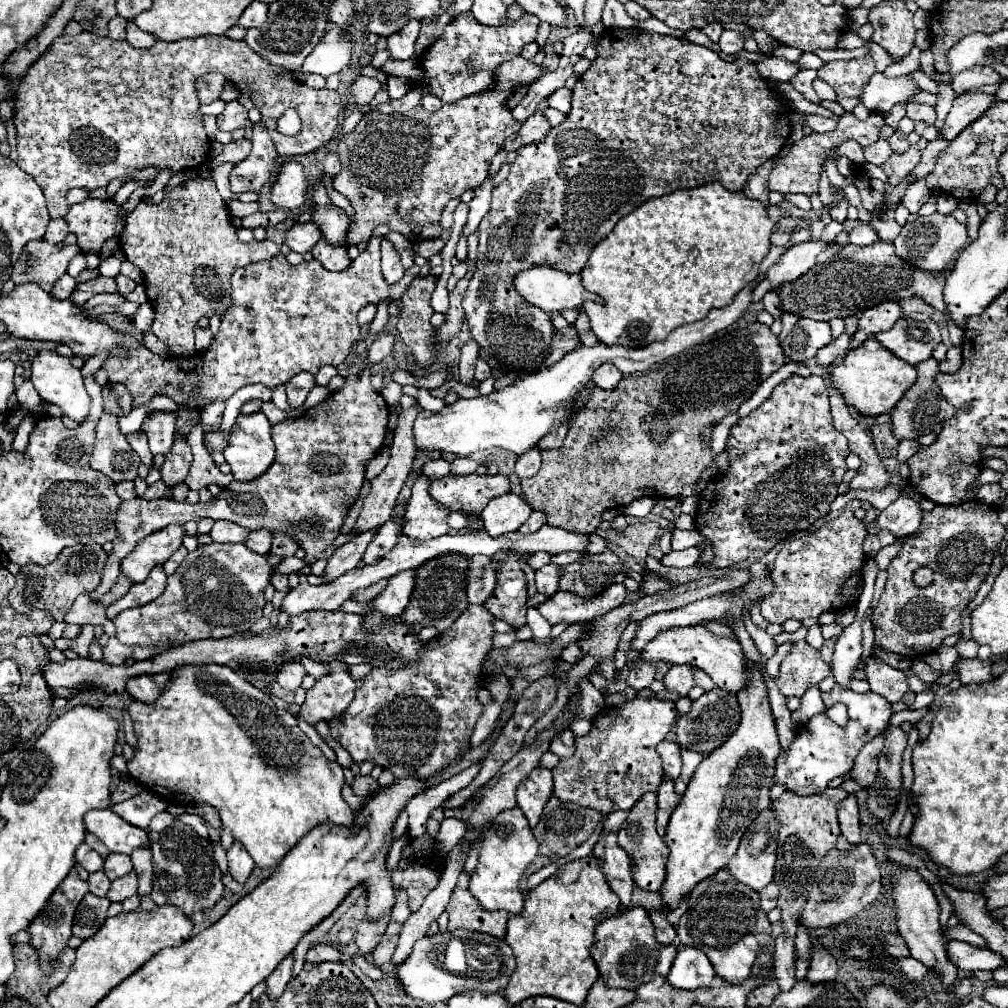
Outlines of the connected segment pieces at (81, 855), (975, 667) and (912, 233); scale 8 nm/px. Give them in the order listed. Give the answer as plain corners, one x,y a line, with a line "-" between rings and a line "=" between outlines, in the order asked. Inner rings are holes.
82,842
78,848
76,848
76,864
80,864
82,868
86,868
88,872
96,872
104,866
104,860
98,852
94,852
86,842
=
958,660
958,676
962,684
972,684
972,682
988,682
992,680
992,662
990,660
=
934,212
932,216
916,216
912,222
904,224
902,232
894,240
898,256
914,264
916,268
922,268
926,272
944,272
950,262
956,260
958,252
966,246
968,234
966,226
960,224
952,214
938,214

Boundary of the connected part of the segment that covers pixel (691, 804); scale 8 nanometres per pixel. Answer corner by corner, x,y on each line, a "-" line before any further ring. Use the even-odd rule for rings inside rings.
746,660
746,668
750,668
750,684
736,694
742,708
742,722
738,730
704,758
680,804
670,816
664,836
670,856
666,864
666,880
660,888
664,912
678,908
696,884
726,868
728,860
736,854
746,828
764,808
770,806
774,760
780,754
780,742
762,672
752,660

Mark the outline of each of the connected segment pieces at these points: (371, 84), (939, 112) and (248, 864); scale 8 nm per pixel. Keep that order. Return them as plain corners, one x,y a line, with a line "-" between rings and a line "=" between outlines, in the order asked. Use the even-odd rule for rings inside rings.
358,76
350,86
350,94
352,94
354,102
360,106
370,104
378,90
380,90
380,82
376,78
368,78
368,76
=
940,84
940,92
937,94
936,120
934,125
941,129
944,121
956,98
956,92
950,88
950,84
=
234,840
234,844
230,846
230,850
226,854
228,854
228,872
232,874
232,878
236,882
244,884
254,868
252,856
246,852
242,842
238,842
238,840

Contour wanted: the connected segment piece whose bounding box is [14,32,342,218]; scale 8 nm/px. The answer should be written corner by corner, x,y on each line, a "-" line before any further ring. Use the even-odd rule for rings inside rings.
82,32
78,36
58,36
58,40
54,40
54,44
50,44
50,48
40,56
40,60
36,60
28,74
24,76
22,84
18,86
16,94
14,94
14,124
16,124
16,130
18,130
18,166
30,174
36,184
42,188
44,196
46,196
46,208
48,208
48,214
50,218
64,218
66,216
66,210
70,210
70,204
66,202
66,194
68,190
72,188
102,188
102,186
108,186
110,180
118,178
118,176
130,176
146,166
158,166
160,170
166,170
170,168
174,174
182,172
182,170
188,170
188,168
198,168
202,166
206,160
208,160
208,154
210,154
210,140
206,136
206,130
202,126
202,114
198,112
198,106
190,106
190,86
194,84
194,80
204,74
204,72
220,72
226,76
228,82
236,84
240,88
242,94
250,96
254,106
262,112
262,122
266,124
266,128
270,130
270,136
274,140
274,146
278,150
280,156
296,156
296,154
308,154
308,152
314,152
322,146
326,146
334,132
336,132
336,126
338,126
338,112
340,112
340,94
334,92
334,90
328,90
328,88
322,88
322,90
314,90
314,88
308,88
306,84
298,82
288,70
284,68
278,68
278,66
272,66
268,64
266,60
262,60
262,56
258,56
256,52
250,52
250,48
246,46
244,40
230,40
226,36
200,36
200,38
192,38
192,40
176,40
176,42
156,42
150,50
138,50
138,48
132,48
126,40
122,42
116,42
116,40
110,40
110,38
100,38
100,36
94,36
90,32
-
286,108
294,108
298,114
300,114
300,120
302,120
302,130
298,136
290,138
290,136
284,136
276,130
276,122
278,118
282,116
282,112

